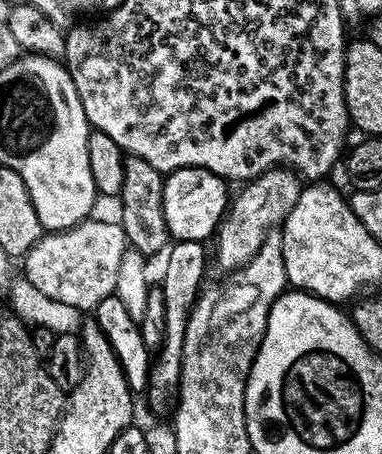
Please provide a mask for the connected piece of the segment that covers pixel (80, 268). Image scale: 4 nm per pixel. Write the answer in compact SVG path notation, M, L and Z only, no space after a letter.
M86 218L66 230L43 234L23 258L22 271L50 300L92 311L100 300L115 294L121 257L127 248L121 225Z

